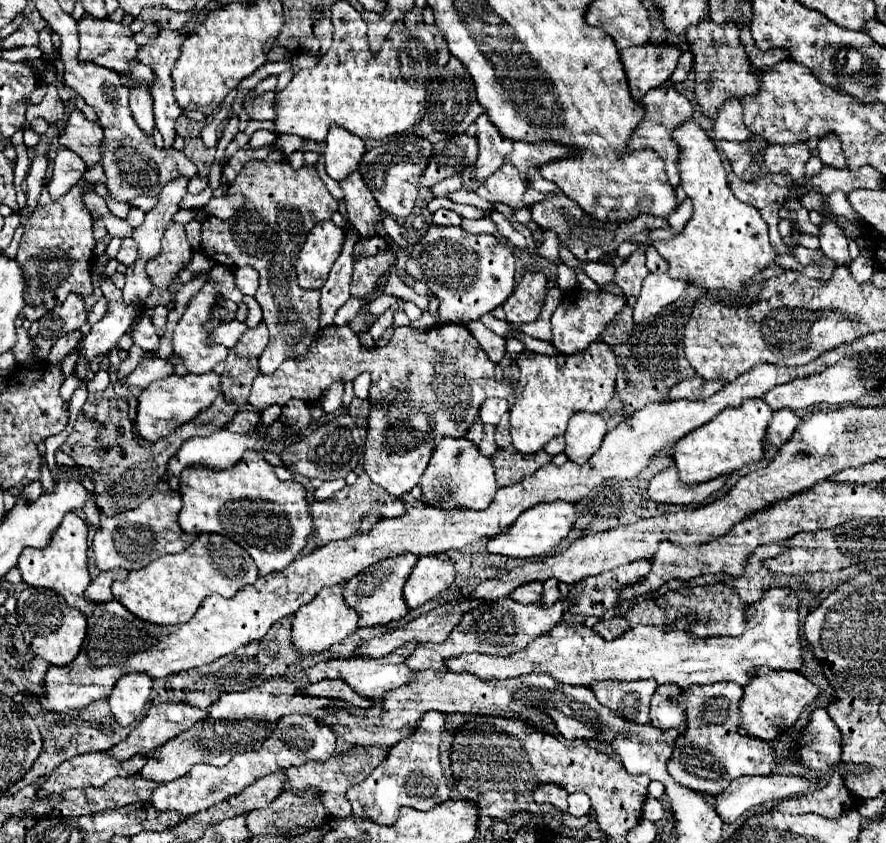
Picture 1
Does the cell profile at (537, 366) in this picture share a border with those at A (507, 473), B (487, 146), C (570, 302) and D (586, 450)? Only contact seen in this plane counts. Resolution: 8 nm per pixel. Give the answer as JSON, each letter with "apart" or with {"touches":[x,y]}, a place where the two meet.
{"A":{"touches":[525,453]},"B":"apart","C":{"touches":[580,350]},"D":{"touches":[576,412]}}

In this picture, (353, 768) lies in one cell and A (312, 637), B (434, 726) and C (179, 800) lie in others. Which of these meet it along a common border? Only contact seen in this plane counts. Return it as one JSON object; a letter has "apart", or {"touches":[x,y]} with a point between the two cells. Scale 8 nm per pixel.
{"A":"apart","B":{"touches":[361,782]},"C":{"touches":[309,760]}}

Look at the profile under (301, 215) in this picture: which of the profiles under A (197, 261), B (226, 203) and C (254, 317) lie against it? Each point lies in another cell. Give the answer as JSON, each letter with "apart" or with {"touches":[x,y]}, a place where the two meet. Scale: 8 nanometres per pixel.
{"A":{"touches":[207,256]},"B":{"touches":[235,212]},"C":{"touches":[259,305]}}

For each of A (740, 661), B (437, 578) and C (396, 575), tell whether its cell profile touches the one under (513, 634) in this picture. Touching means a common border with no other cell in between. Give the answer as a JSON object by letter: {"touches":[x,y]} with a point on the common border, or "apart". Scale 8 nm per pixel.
{"A":{"touches":[499,655]},"B":"apart","C":"apart"}

